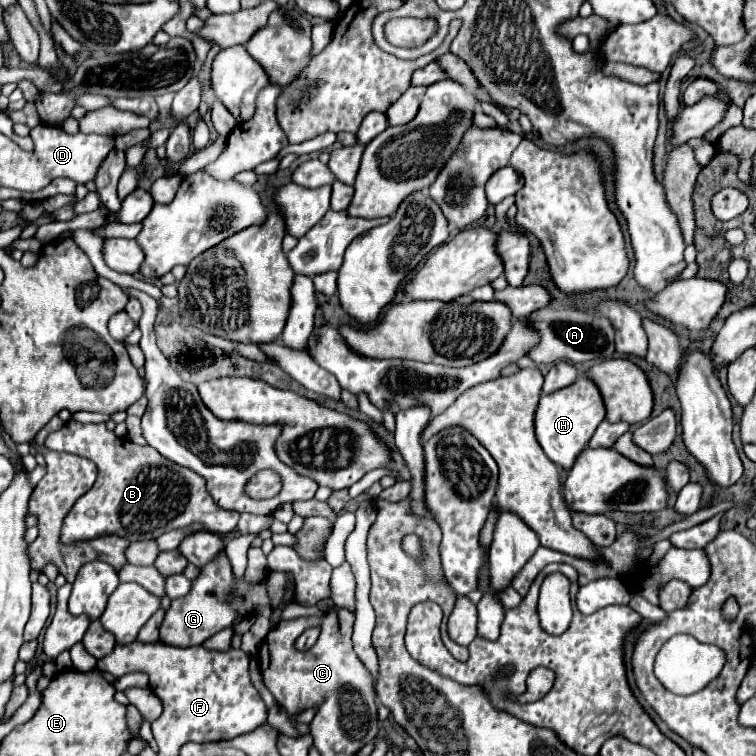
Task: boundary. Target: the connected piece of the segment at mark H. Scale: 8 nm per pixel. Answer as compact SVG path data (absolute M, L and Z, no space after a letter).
M578 378L572 386L562 388L554 394L544 394L540 398L536 418L534 418L536 438L542 450L546 452L546 456L556 466L560 466L562 470L570 470L578 454L586 448L588 440L592 438L596 426L604 420L604 416L606 416L606 410L598 388L590 380Z

